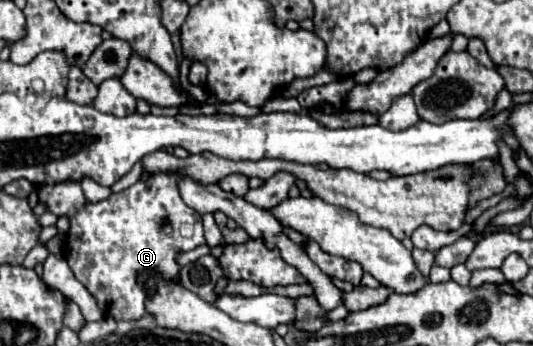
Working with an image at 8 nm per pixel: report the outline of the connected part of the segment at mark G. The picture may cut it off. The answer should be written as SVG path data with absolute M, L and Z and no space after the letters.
M174 172L138 180L134 186L110 194L106 200L86 200L80 182L42 186L40 204L56 216L70 218L66 236L66 262L86 290L96 298L104 316L114 320L140 320L146 314L144 300L156 292L156 278L172 280L180 272L176 256L204 244L200 240L200 214L180 198Z

